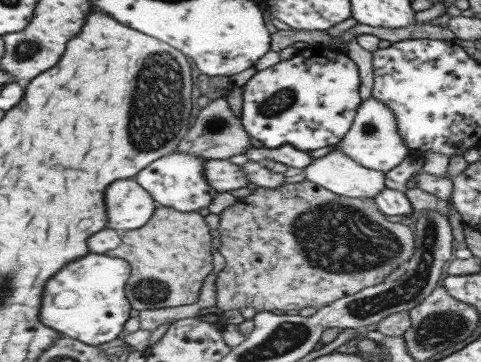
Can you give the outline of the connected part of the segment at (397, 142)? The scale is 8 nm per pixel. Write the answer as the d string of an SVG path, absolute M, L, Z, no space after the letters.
M372 97L361 101L357 106L352 125L339 143L327 145L327 147L321 147L321 149L313 149L308 154L312 158L320 158L335 146L361 167L382 171L384 174L408 157L410 149L408 145L403 143L401 136L397 132L395 116L382 103Z

